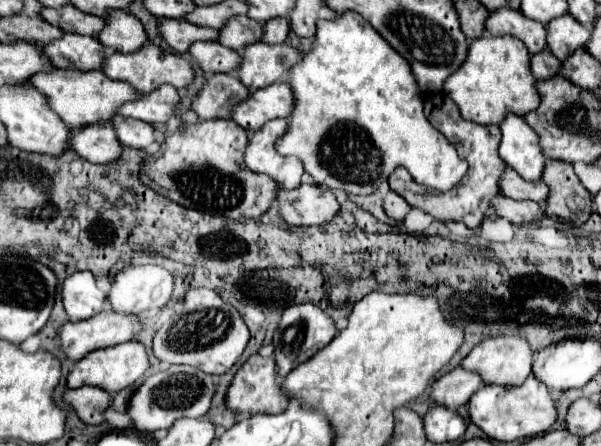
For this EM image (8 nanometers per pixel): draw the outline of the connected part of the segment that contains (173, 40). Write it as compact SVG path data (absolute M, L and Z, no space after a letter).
M160 18L158 32L166 40L166 44L170 48L174 48L178 54L184 54L192 42L218 38L218 30L196 26L196 24L182 20L182 18Z

